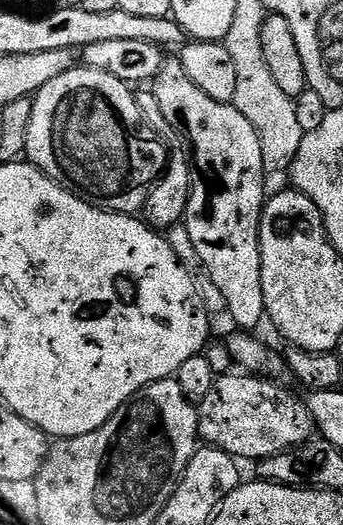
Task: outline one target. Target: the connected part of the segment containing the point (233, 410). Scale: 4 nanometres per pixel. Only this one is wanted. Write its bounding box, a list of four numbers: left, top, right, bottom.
[198,375,317,462]

